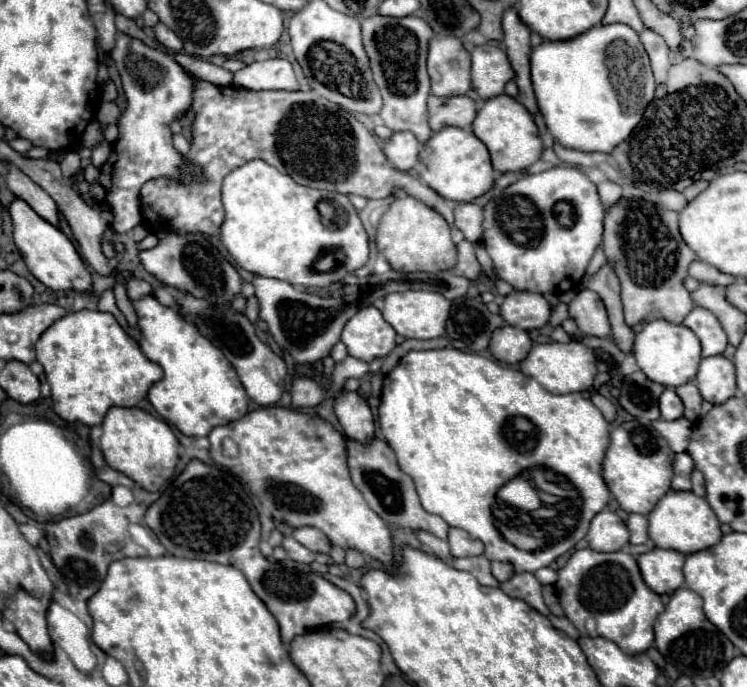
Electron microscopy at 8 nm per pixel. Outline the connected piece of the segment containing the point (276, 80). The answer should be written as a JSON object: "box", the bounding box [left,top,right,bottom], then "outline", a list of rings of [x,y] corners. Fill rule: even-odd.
{"box":[233,58,299,90],"outline":[[[271,58],[243,66],[233,74],[233,84],[249,90],[299,90],[293,66],[283,58]]]}

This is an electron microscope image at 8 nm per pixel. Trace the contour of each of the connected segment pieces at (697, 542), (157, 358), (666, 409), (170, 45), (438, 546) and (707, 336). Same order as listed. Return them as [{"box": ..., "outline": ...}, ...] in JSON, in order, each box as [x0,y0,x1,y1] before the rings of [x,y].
[{"box":[647,490,723,554],"outline":[[[669,490],[649,512],[647,520],[649,520],[649,538],[655,542],[655,546],[677,550],[681,554],[693,554],[697,550],[715,546],[723,534],[711,506],[705,502],[705,498],[695,496],[693,492]]]},{"box":[131,294,249,436],"outline":[[[151,294],[131,300],[131,304],[141,334],[139,346],[151,362],[163,368],[163,378],[149,390],[149,402],[167,424],[187,436],[207,436],[215,426],[229,424],[249,412],[249,396],[237,382],[233,366],[193,324],[185,322],[173,308],[159,304]]]},{"box":[659,388,683,420],"outline":[[[665,388],[659,398],[659,410],[663,420],[677,420],[683,416],[681,398],[677,398],[677,392],[673,388]]]},{"box":[155,24,183,52],"outline":[[[157,24],[155,28],[155,38],[167,48],[167,50],[171,50],[171,52],[181,52],[183,50],[183,42],[173,34],[173,30],[169,30],[165,24]]]},{"box":[415,530,453,562],"outline":[[[415,530],[415,536],[419,538],[419,542],[421,542],[423,546],[427,546],[427,548],[429,548],[435,556],[439,556],[441,560],[445,560],[445,562],[451,562],[451,560],[453,560],[453,554],[449,552],[447,540],[441,540],[441,538],[437,538],[437,536],[425,532],[425,530]]]},{"box":[683,306,727,356],"outline":[[[695,306],[687,314],[687,318],[683,320],[683,324],[687,328],[691,328],[697,334],[697,338],[701,340],[703,356],[723,354],[723,350],[727,348],[727,334],[723,332],[723,328],[717,322],[717,318],[713,314],[709,314],[709,310]]]}]

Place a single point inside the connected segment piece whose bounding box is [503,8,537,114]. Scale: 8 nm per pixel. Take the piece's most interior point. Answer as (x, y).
(517, 44)

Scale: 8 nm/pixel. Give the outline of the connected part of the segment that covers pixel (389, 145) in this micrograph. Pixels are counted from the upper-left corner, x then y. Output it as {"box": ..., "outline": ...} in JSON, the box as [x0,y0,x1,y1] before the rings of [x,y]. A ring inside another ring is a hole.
{"box":[383,132,421,170],"outline":[[[393,132],[391,138],[385,140],[383,144],[383,152],[387,156],[387,160],[397,168],[397,170],[413,170],[417,160],[419,160],[419,150],[421,150],[421,142],[409,134],[409,132]]]}

